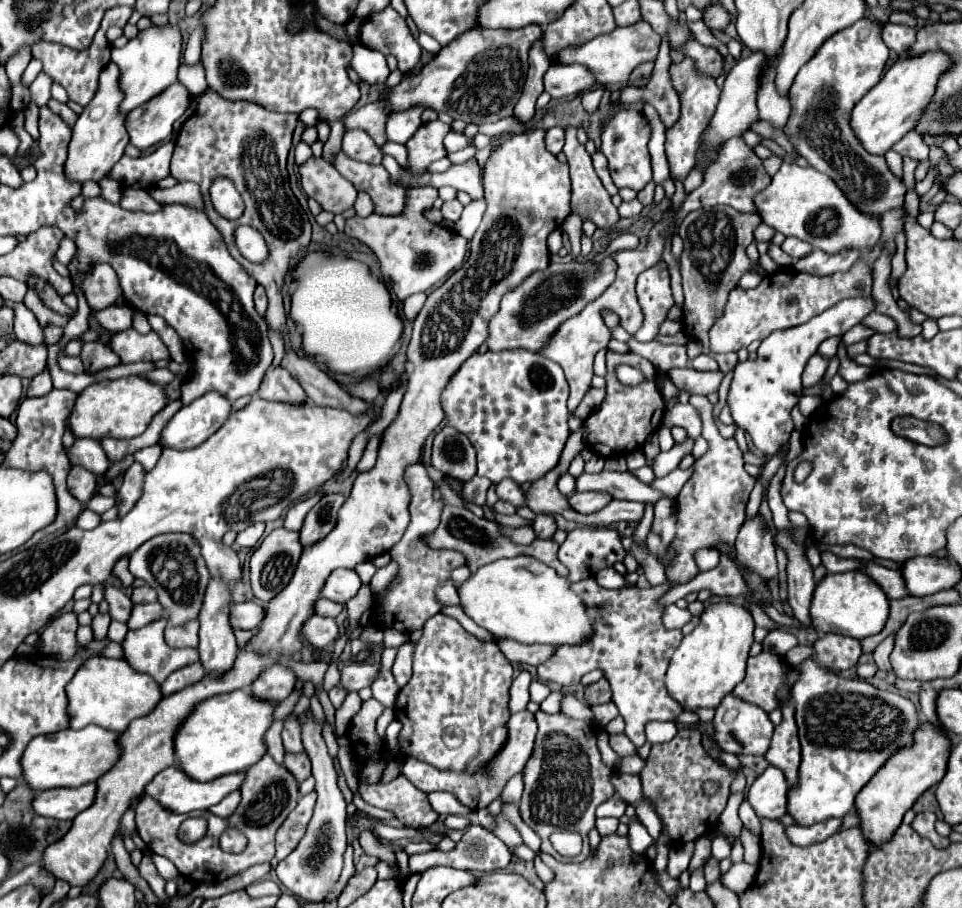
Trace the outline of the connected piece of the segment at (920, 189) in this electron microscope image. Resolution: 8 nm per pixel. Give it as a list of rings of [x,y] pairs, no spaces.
[[[930,169],[921,182],[917,182],[915,185],[915,190],[918,195],[922,196],[927,193],[933,185],[934,179],[937,176],[937,169]]]

